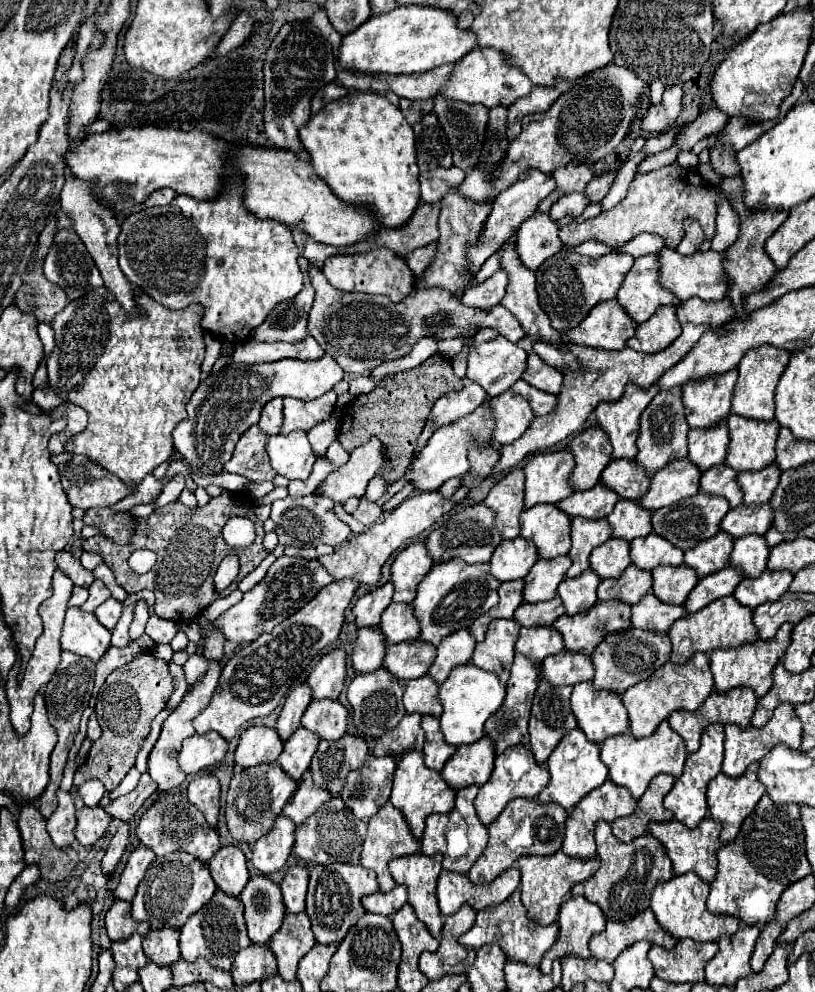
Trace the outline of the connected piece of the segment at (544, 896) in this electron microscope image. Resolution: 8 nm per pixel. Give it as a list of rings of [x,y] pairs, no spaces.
[[[557,850],[549,856],[521,856],[517,860],[521,870],[521,902],[529,910],[529,916],[539,924],[547,926],[557,920],[561,904],[569,898],[571,888],[579,882],[585,882],[599,868],[599,858],[571,858],[563,850]]]

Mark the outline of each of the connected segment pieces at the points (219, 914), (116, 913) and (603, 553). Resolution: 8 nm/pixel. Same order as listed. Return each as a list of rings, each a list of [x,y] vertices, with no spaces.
[[[217,890],[213,894],[213,900],[197,912],[197,916],[191,916],[185,926],[181,928],[181,958],[185,960],[195,960],[195,958],[205,958],[211,966],[229,970],[233,964],[235,954],[241,948],[247,948],[251,944],[247,930],[245,930],[245,920],[243,920],[243,904],[235,896],[227,896],[225,892]]]
[[[115,900],[113,906],[107,910],[105,928],[111,940],[123,940],[135,932],[145,936],[149,932],[149,922],[135,922],[131,918],[131,904],[123,900]]]
[[[611,538],[609,542],[593,548],[591,568],[601,578],[617,578],[629,564],[631,564],[631,556],[629,556],[629,542],[627,540]]]

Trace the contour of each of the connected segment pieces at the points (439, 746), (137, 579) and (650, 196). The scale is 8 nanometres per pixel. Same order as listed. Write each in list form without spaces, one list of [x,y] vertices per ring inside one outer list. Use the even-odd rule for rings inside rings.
[[[423,716],[421,728],[425,730],[425,766],[433,770],[441,770],[445,762],[453,756],[455,748],[449,748],[445,740],[441,740],[441,728],[437,728],[437,716]]]
[[[223,490],[223,494],[219,498],[211,498],[211,502],[207,506],[197,506],[197,508],[189,510],[179,500],[175,500],[163,508],[153,510],[153,514],[149,518],[145,518],[145,520],[139,518],[137,522],[139,522],[139,528],[137,528],[131,544],[117,546],[109,538],[93,536],[93,538],[83,542],[83,550],[101,554],[103,562],[113,570],[117,584],[123,586],[123,590],[127,594],[135,594],[135,592],[145,590],[145,588],[151,590],[155,594],[155,614],[159,618],[165,618],[165,620],[177,622],[179,616],[183,620],[197,618],[205,610],[205,606],[209,606],[213,600],[223,598],[223,596],[236,590],[239,582],[251,570],[255,570],[259,566],[259,562],[267,556],[267,550],[261,544],[263,536],[265,536],[263,522],[253,514],[249,502],[237,502],[235,496],[227,490]],[[231,516],[245,516],[257,524],[255,544],[251,544],[247,548],[229,548],[229,544],[225,544],[221,530]],[[137,548],[149,548],[157,554],[157,564],[153,566],[151,572],[147,572],[143,576],[135,574],[127,564],[127,558]],[[227,554],[237,554],[241,558],[241,572],[235,578],[234,583],[227,588],[227,592],[217,592],[213,588],[213,576],[215,576],[219,562]]]
[[[679,164],[665,166],[661,170],[635,174],[627,196],[611,210],[601,212],[595,218],[585,222],[573,222],[559,230],[559,238],[565,246],[577,246],[585,240],[599,240],[609,246],[623,246],[631,238],[641,232],[657,234],[665,240],[669,248],[675,248],[683,240],[683,220],[695,218],[701,222],[705,238],[711,240],[715,232],[715,216],[717,216],[717,200],[719,188],[707,184],[695,168],[683,168]]]

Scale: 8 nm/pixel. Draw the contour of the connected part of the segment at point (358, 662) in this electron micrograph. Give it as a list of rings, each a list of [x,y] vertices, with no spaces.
[[[359,628],[353,644],[353,668],[359,674],[381,668],[385,656],[385,640],[381,640],[381,628]]]

